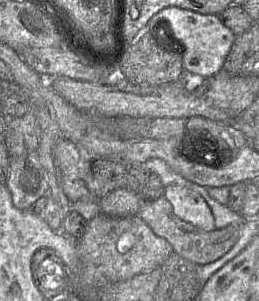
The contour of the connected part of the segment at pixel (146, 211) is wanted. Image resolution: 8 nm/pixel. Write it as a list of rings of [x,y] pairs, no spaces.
[[[163,196],[155,201],[142,202],[137,215],[159,237],[167,240],[173,247],[173,251],[182,258],[195,265],[212,263],[229,252],[238,241],[243,224],[232,224],[223,229],[204,231],[188,222],[181,220],[173,210],[170,202]]]

